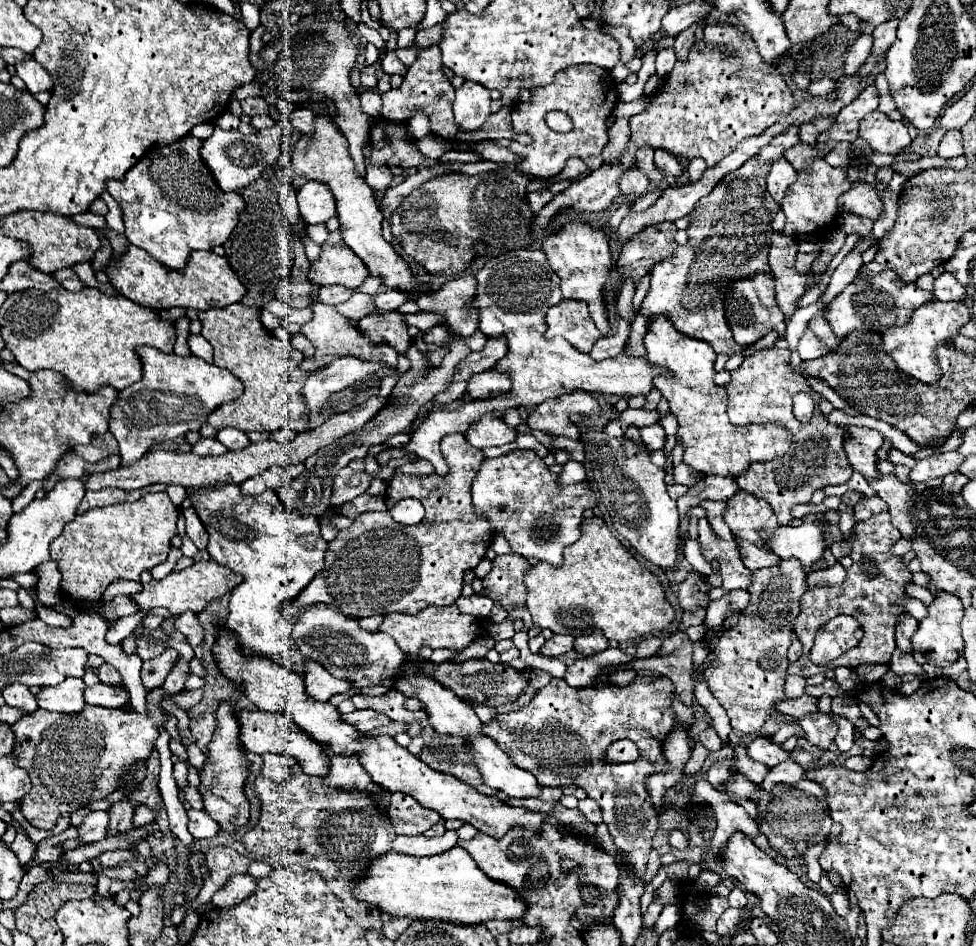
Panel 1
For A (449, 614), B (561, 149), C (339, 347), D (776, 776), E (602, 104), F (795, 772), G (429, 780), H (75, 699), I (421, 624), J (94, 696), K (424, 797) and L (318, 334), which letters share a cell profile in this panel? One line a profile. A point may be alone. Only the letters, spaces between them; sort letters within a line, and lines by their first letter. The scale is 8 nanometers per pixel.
A I
B E
C L
D F
G K
H
J

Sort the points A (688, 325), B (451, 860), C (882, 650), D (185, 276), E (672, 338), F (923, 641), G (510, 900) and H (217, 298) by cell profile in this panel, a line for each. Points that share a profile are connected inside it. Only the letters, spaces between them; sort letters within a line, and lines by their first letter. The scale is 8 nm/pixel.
A
B G
C
D H
E
F

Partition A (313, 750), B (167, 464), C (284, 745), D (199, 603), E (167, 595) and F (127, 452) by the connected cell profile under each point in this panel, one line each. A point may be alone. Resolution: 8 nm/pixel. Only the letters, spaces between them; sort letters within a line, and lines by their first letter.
A C
B
D E
F

